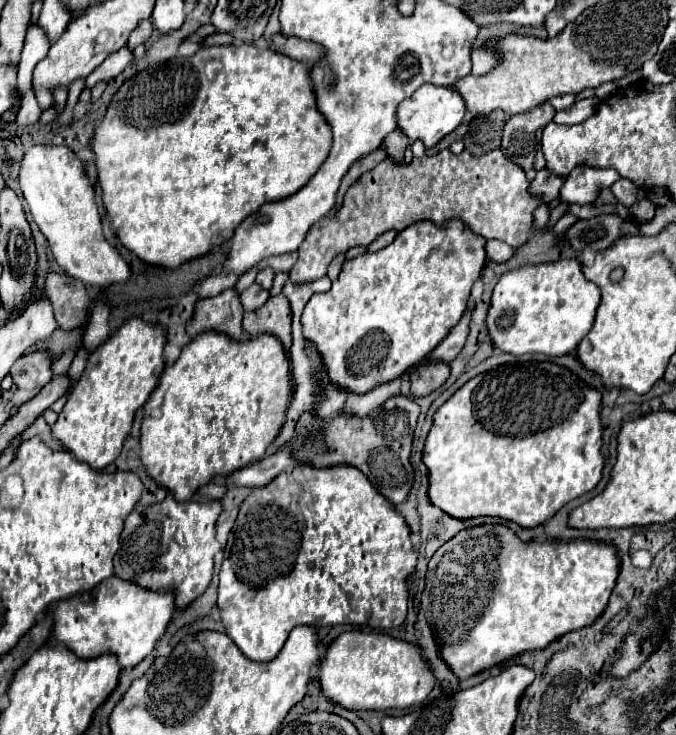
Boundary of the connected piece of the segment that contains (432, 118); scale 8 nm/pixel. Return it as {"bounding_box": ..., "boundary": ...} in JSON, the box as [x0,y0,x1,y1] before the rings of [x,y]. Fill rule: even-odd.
{"bounding_box":[398,83,466,147],"boundary":[[[426,83],[426,85],[418,87],[416,93],[412,97],[408,97],[406,101],[402,101],[402,105],[398,107],[398,127],[412,141],[422,139],[426,147],[432,147],[442,137],[452,133],[462,123],[464,115],[466,115],[466,105],[464,105],[464,101],[456,89]]]}

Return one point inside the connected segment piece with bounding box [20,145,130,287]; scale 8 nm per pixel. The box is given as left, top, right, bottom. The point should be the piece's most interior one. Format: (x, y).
(60, 193)

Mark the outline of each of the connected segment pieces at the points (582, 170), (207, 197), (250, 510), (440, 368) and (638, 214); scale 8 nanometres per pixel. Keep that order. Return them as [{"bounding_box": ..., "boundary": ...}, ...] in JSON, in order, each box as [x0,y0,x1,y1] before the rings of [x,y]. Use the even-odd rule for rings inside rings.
[{"bounding_box":[560,165,621,203],"boundary":[[[580,165],[570,171],[566,183],[560,189],[560,199],[566,203],[592,203],[597,198],[597,192],[609,188],[621,178],[612,168],[594,168]]]},{"bounding_box":[92,43,332,267],"boundary":[[[242,43],[242,45],[216,45],[216,47],[206,47],[194,53],[192,57],[174,57],[166,63],[158,63],[132,79],[124,81],[124,85],[118,89],[118,93],[112,97],[112,103],[104,115],[104,121],[96,127],[94,139],[92,139],[92,151],[94,151],[94,169],[98,177],[98,185],[102,189],[102,205],[112,221],[112,227],[122,241],[122,245],[138,255],[144,263],[152,265],[162,265],[162,267],[178,267],[180,263],[206,255],[208,251],[220,247],[222,241],[230,237],[230,233],[248,217],[252,215],[262,203],[266,201],[276,201],[284,199],[292,193],[296,193],[306,181],[312,177],[312,173],[318,171],[322,161],[326,159],[326,153],[330,151],[330,141],[332,141],[332,131],[330,125],[326,125],[326,117],[318,111],[316,105],[316,95],[314,87],[310,81],[310,67],[304,61],[294,61],[286,55],[280,55],[272,49],[258,49],[254,45]],[[220,59],[222,61],[222,71],[214,81],[208,81],[204,75],[204,63]]]},{"bounding_box":[218,465,418,661],"boundary":[[[298,465],[290,471],[284,471],[276,475],[270,485],[262,489],[254,489],[246,501],[240,507],[236,527],[228,535],[228,543],[224,549],[224,563],[220,571],[220,585],[218,585],[218,609],[222,613],[222,623],[226,627],[226,633],[232,637],[232,641],[238,645],[238,649],[252,661],[270,661],[278,655],[284,641],[288,639],[290,631],[298,625],[340,625],[340,623],[352,623],[352,625],[370,625],[370,627],[382,627],[392,629],[400,627],[406,619],[406,607],[408,607],[408,579],[416,569],[418,553],[410,543],[410,529],[404,521],[404,517],[396,511],[382,493],[378,493],[364,473],[358,473],[352,465],[334,465],[334,467],[314,467],[314,465]]]},{"bounding_box":[410,363,450,397],"boundary":[[[430,363],[422,369],[414,369],[410,375],[410,397],[426,397],[438,389],[450,375],[448,363]]]},{"bounding_box":[628,199,656,221],"boundary":[[[642,199],[634,207],[630,207],[628,219],[630,221],[650,221],[654,217],[654,211],[656,211],[656,205],[652,201],[648,201],[648,199]]]}]

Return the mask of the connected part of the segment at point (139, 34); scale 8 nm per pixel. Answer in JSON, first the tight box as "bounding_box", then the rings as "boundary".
{"bounding_box":[128,19,154,51],"boundary":[[[148,19],[140,21],[140,23],[138,23],[138,27],[132,31],[132,35],[128,37],[128,49],[130,49],[130,51],[134,51],[138,45],[146,43],[146,41],[148,41],[148,37],[152,35],[152,31],[154,31],[154,27],[152,27],[152,23],[150,23]]]}

